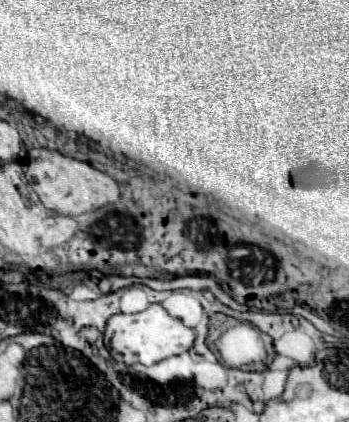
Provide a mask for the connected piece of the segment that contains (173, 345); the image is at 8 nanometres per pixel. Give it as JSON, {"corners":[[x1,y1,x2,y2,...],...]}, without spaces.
{"corners":[[150,304,146,310,138,312,138,314,114,314,110,316,108,324,106,324,106,334,110,334,108,338,108,348,110,348,110,354,116,362,124,362,124,364,144,364,144,366,152,366,164,358,170,358,170,356,176,356,176,354,184,354,192,348,194,344,194,330,184,326,178,318,172,318,160,304]]}

